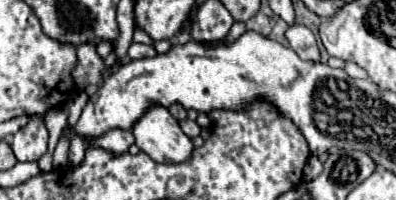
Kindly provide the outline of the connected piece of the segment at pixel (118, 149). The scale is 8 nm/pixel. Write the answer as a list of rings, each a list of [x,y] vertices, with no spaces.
[[[109,129],[109,133],[103,133],[101,137],[85,137],[85,143],[93,145],[93,147],[101,147],[107,153],[121,155],[121,153],[129,151],[129,147],[135,143],[135,139],[133,139],[131,131]]]

